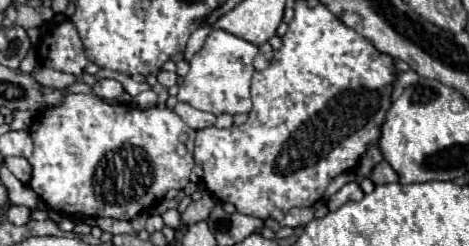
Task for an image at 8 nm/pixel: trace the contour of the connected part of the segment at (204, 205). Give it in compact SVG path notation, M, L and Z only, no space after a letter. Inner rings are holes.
M204 192L200 200L192 202L184 212L182 212L182 222L184 224L196 224L200 220L206 220L210 216L210 210L216 206L216 198L210 192Z

